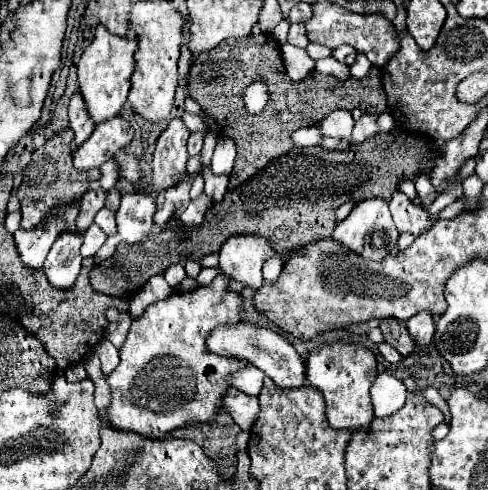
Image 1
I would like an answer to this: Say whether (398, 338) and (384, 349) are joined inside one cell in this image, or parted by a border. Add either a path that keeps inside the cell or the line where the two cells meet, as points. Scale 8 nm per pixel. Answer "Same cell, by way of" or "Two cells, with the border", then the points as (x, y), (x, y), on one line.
Two cells, with the border (385, 342), (392, 345), (392, 347), (394, 347), (394, 349), (396, 349), (396, 351), (398, 351), (400, 355), (402, 355), (404, 360)

